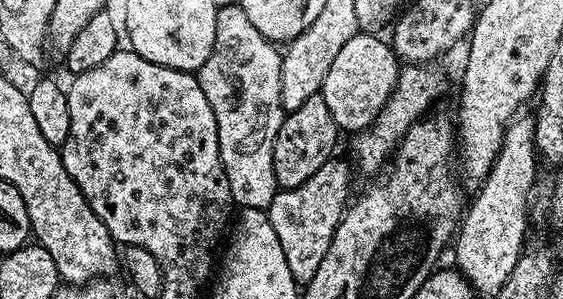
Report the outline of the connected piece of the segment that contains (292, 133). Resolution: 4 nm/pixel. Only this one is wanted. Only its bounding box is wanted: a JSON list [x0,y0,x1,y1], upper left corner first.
[272,92,338,189]

